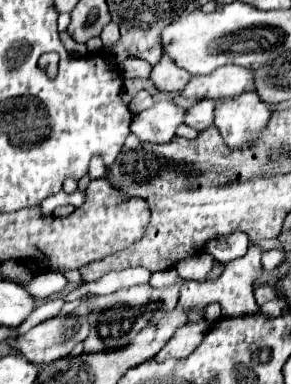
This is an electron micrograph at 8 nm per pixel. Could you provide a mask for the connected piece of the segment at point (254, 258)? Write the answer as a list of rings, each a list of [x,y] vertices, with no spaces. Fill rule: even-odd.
[[[249,245],[249,251],[245,257],[235,259],[231,263],[225,265],[223,273],[215,279],[215,281],[205,281],[205,283],[195,283],[195,281],[185,281],[179,285],[179,305],[187,311],[189,321],[187,323],[201,323],[205,321],[203,313],[205,307],[209,303],[219,303],[222,307],[222,317],[237,317],[237,315],[249,315],[249,313],[257,313],[259,305],[255,303],[253,297],[253,281],[257,281],[257,277],[261,277],[263,269],[261,269],[261,255],[265,251],[257,245]]]

